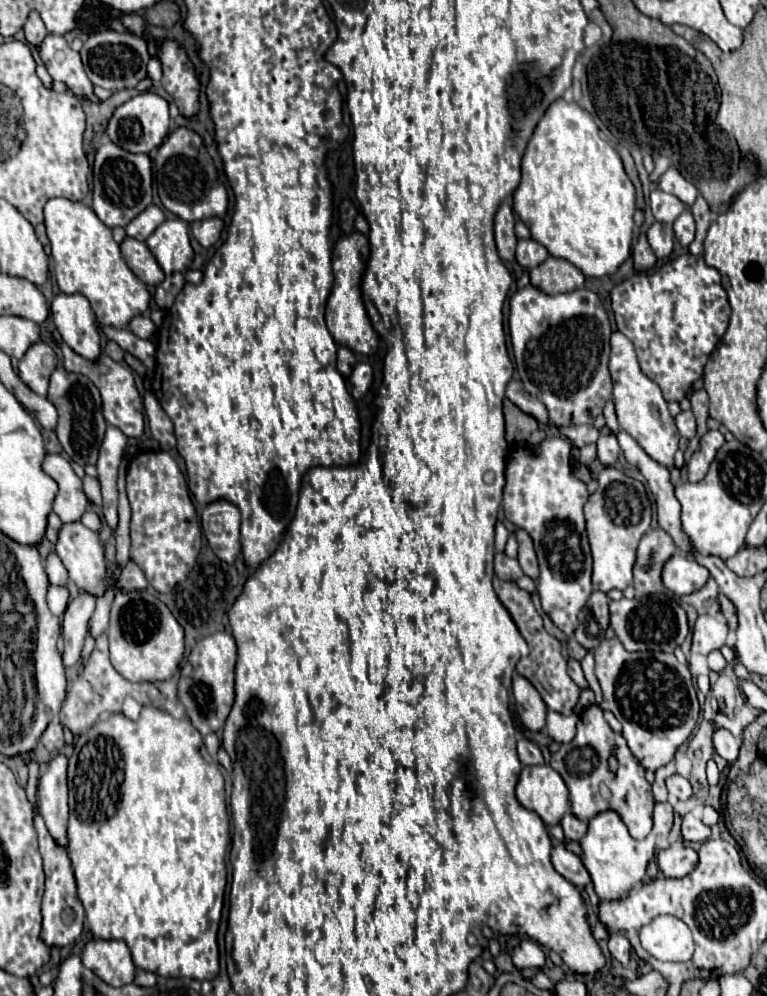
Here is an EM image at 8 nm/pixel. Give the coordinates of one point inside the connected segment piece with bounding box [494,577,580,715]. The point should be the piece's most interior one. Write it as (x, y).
(544, 667)

